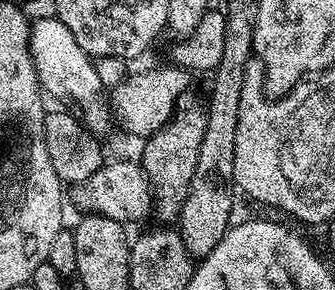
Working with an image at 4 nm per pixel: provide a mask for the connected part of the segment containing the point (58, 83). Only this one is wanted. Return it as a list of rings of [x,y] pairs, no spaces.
[[[55,16],[33,20],[28,34],[28,46],[41,90],[49,98],[57,97],[60,100],[57,102],[77,105],[72,107],[78,110],[80,122],[92,133],[104,135],[114,125],[114,113],[106,100],[105,87],[98,79],[95,60],[86,51],[82,51],[82,47],[78,47],[74,35],[70,35],[70,27],[66,27],[66,23]]]

